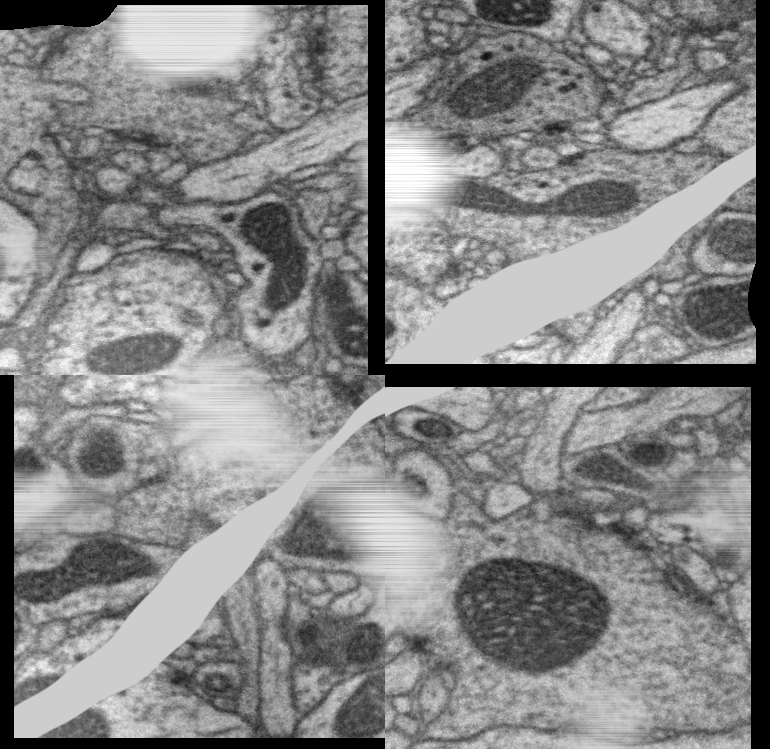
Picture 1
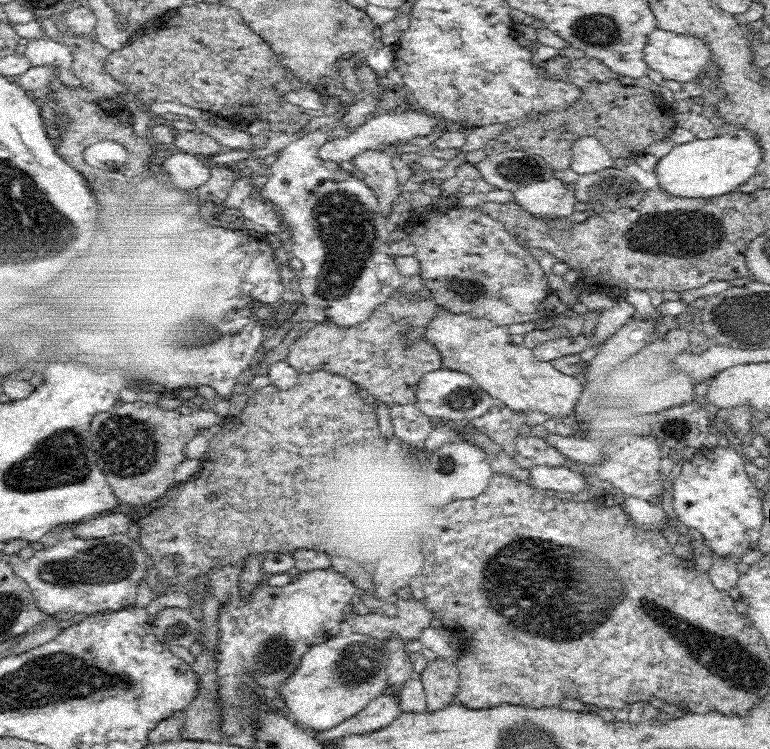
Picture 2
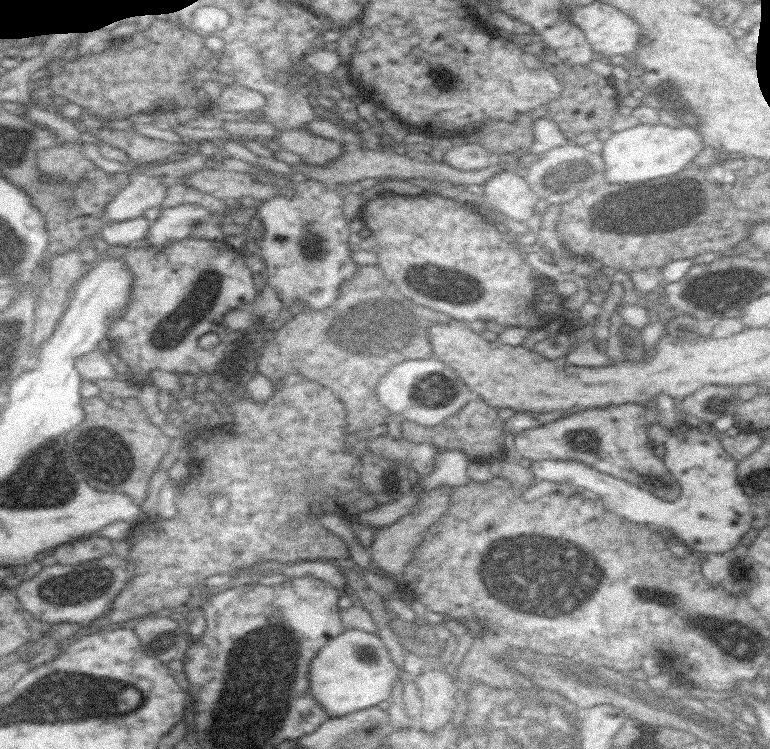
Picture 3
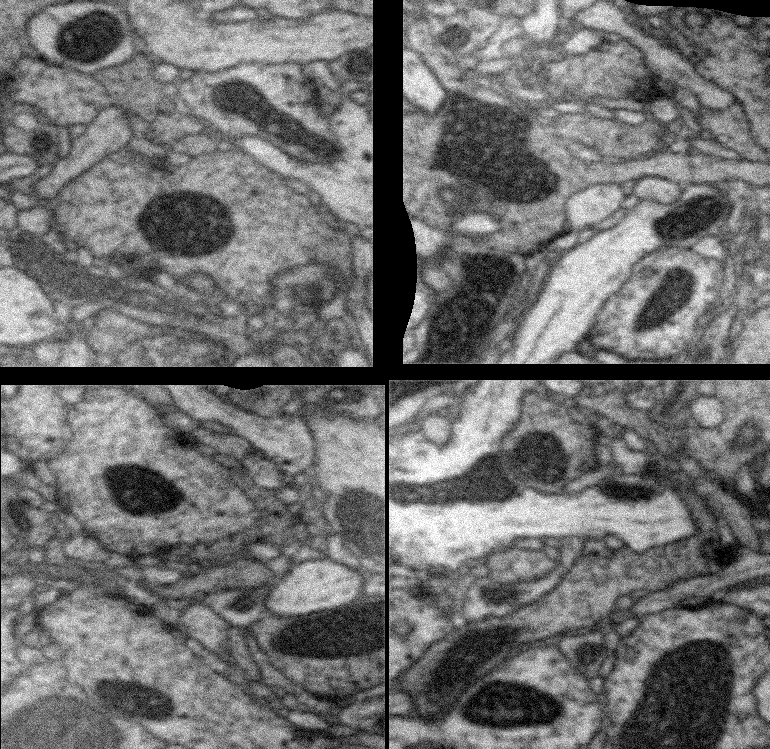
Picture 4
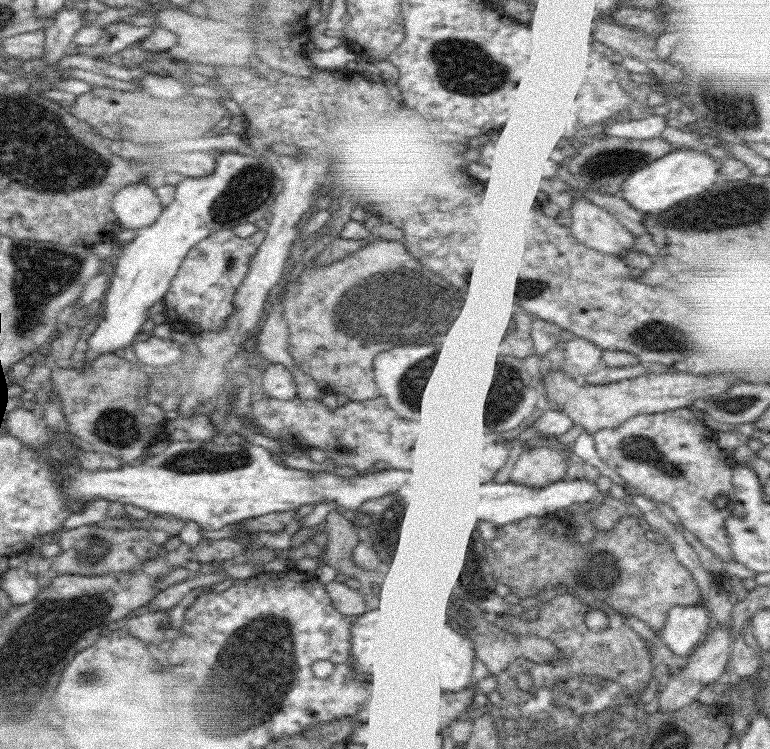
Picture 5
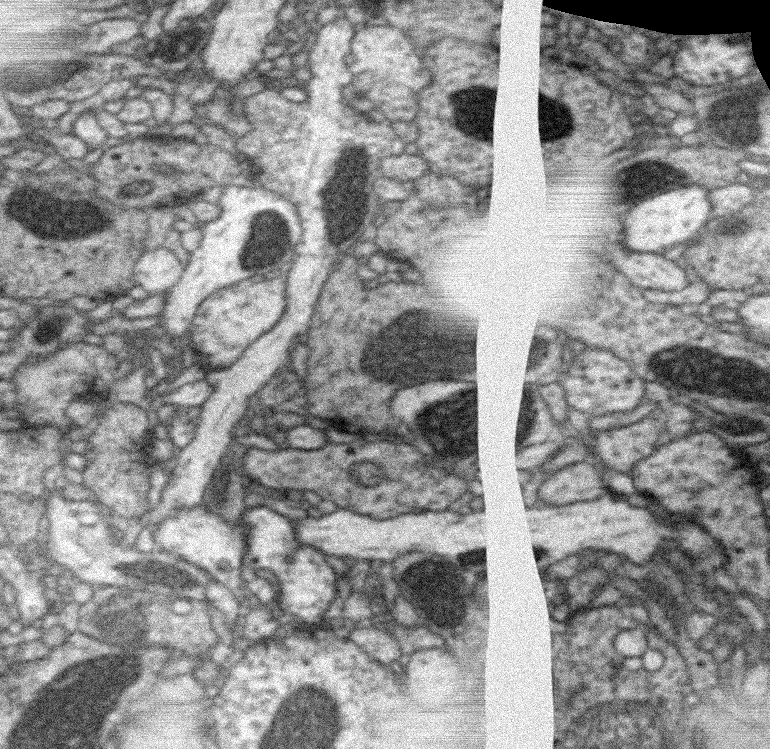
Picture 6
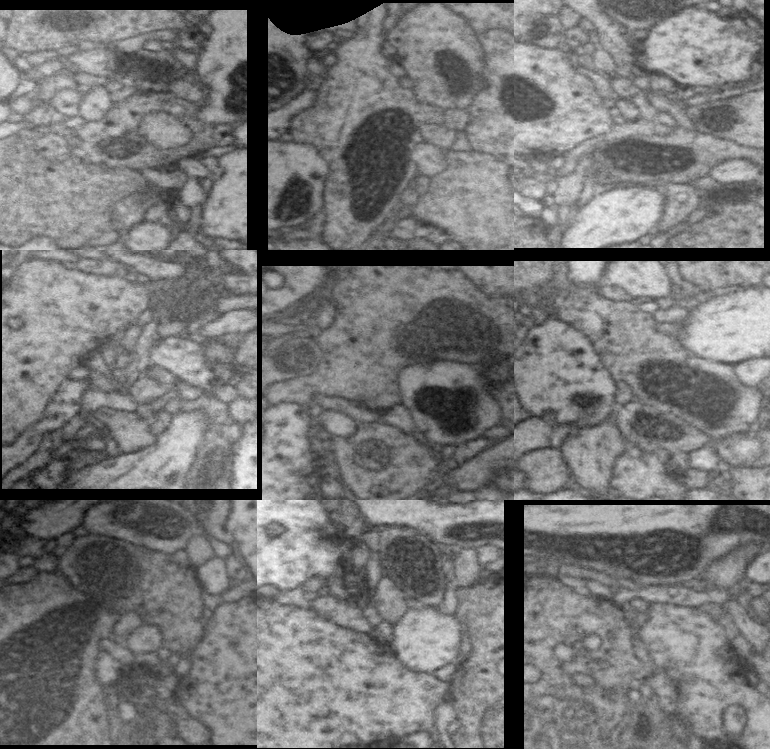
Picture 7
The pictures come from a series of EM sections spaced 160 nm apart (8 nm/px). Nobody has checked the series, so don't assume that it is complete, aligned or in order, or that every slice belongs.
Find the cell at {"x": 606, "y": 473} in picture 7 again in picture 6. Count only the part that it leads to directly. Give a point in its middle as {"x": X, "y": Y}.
{"x": 620, "y": 449}

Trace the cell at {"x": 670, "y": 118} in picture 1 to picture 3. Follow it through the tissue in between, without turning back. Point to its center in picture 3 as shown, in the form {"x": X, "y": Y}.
{"x": 645, "y": 152}

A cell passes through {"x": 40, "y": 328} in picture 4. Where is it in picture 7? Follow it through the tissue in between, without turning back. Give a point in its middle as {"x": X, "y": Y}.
{"x": 426, "y": 639}

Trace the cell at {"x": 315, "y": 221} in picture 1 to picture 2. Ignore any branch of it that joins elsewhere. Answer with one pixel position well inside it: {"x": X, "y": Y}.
{"x": 378, "y": 171}

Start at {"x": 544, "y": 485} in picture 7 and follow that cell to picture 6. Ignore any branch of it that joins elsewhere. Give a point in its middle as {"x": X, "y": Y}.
{"x": 578, "y": 483}

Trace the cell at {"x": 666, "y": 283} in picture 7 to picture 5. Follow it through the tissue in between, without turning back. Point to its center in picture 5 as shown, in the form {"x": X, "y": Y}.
{"x": 593, "y": 227}

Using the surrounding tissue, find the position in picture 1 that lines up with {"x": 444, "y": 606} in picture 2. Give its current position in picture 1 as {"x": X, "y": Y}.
{"x": 430, "y": 642}

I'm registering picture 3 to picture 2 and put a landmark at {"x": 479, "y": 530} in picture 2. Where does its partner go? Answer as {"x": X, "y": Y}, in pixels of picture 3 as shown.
{"x": 461, "y": 521}

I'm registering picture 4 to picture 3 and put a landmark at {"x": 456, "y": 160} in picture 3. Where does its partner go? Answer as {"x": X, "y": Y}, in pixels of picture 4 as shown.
{"x": 142, "y": 573}

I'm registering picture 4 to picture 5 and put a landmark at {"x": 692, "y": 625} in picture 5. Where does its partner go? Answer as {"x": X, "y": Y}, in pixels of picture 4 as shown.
{"x": 290, "y": 279}

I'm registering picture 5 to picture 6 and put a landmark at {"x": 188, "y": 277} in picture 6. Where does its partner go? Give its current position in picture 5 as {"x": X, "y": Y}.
{"x": 170, "y": 224}

